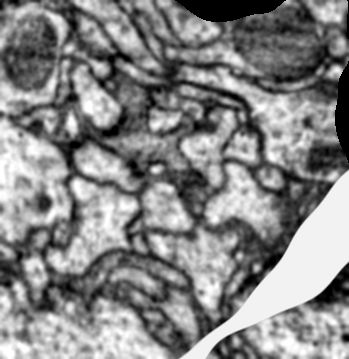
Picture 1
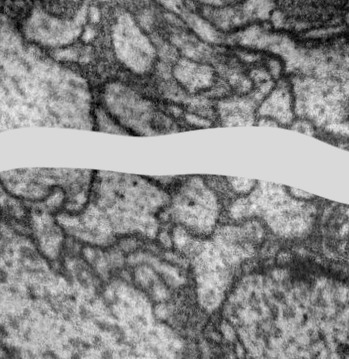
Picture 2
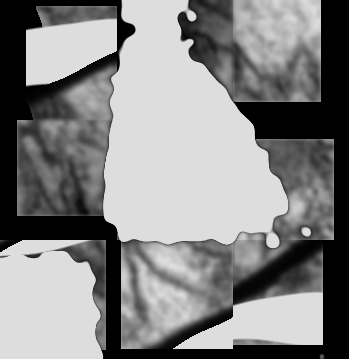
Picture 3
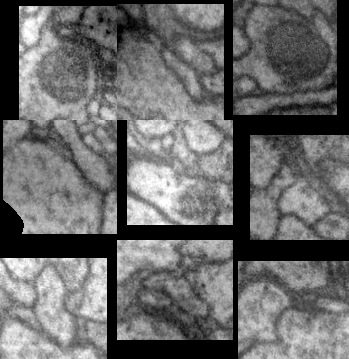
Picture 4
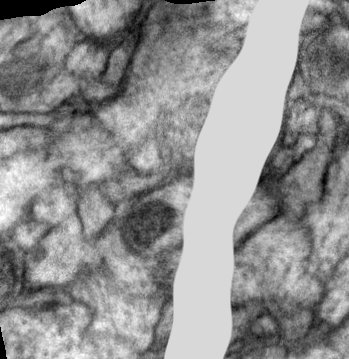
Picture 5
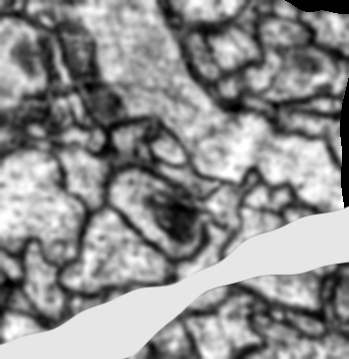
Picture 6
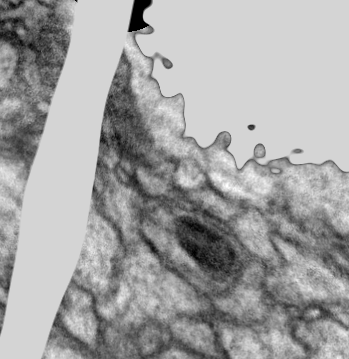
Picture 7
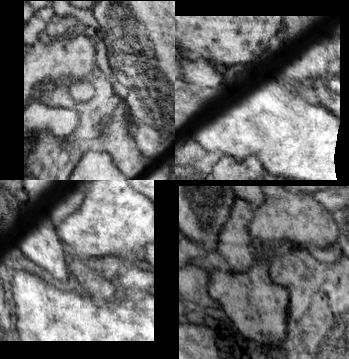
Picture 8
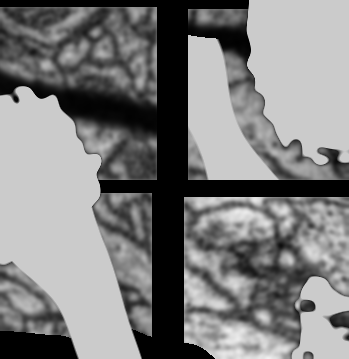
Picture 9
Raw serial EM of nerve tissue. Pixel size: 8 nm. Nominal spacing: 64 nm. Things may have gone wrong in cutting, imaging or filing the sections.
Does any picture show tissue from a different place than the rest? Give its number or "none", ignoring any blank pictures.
9

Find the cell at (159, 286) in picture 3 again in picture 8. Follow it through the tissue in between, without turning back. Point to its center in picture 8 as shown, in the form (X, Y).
(119, 222)

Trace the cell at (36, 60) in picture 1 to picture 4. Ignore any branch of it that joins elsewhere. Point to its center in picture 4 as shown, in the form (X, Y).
(55, 80)

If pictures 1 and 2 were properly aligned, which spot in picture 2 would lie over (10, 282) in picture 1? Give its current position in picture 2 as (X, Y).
(16, 230)

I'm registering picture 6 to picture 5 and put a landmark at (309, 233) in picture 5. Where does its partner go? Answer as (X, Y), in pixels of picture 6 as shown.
(76, 215)

